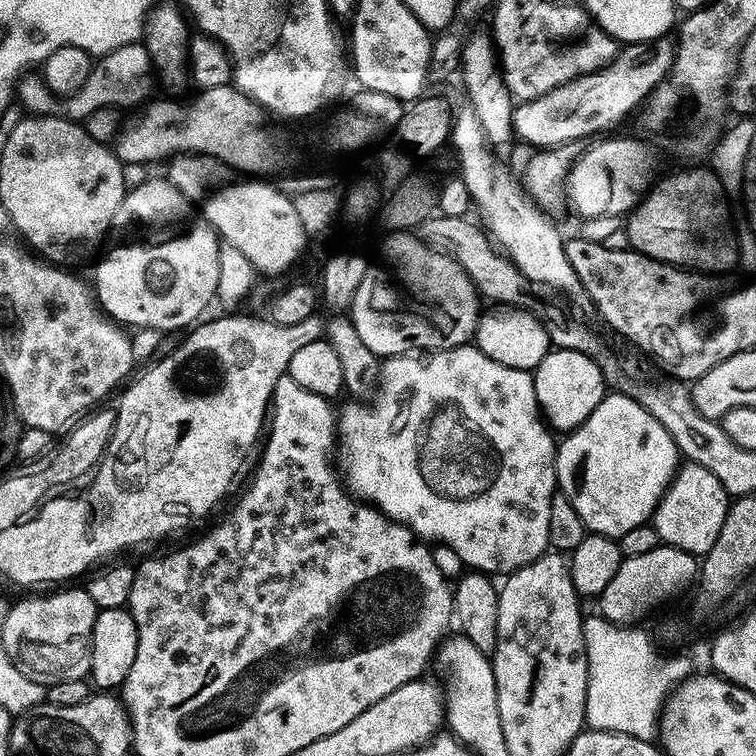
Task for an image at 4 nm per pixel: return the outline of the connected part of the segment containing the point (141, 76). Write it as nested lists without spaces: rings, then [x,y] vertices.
[[[143,43],[127,44],[99,57],[92,65],[90,78],[86,78],[82,87],[73,96],[63,97],[59,101],[59,111],[69,120],[83,122],[90,114],[94,114],[94,110],[103,108],[126,110],[134,107],[135,104],[143,105],[152,92],[152,80],[154,84],[152,59],[148,57]]]

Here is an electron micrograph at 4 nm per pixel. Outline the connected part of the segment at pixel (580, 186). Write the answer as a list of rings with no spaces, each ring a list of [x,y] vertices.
[[[620,136],[617,140],[602,139],[606,138],[597,139],[592,142],[597,144],[585,147],[568,172],[566,200],[580,218],[593,216],[620,218],[631,213],[649,191],[657,175],[656,152],[650,145],[635,140],[632,136]]]

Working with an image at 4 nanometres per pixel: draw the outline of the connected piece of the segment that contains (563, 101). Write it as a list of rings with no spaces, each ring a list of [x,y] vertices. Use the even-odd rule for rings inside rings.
[[[660,37],[659,40],[621,47],[615,59],[606,67],[599,68],[598,71],[588,75],[582,75],[561,87],[555,87],[554,90],[540,95],[537,99],[519,103],[513,114],[515,137],[522,138],[534,145],[534,148],[545,148],[578,142],[583,140],[582,138],[605,133],[602,131],[620,123],[636,106],[638,108],[647,99],[649,93],[664,80],[669,69],[672,68],[674,52],[675,45],[669,37]]]

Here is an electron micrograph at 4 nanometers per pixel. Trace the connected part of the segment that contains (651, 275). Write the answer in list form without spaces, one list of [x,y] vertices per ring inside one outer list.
[[[577,238],[577,240],[569,239],[565,243],[566,258],[570,262],[570,266],[574,266],[574,274],[578,274],[578,278],[582,282],[582,286],[588,291],[588,297],[592,299],[592,308],[600,311],[600,316],[617,332],[620,336],[625,336],[630,343],[636,348],[641,348],[648,356],[653,356],[660,363],[660,368],[664,372],[669,372],[669,377],[675,378],[681,382],[691,382],[698,379],[702,374],[706,374],[704,368],[710,370],[714,366],[718,366],[718,362],[722,362],[726,358],[730,358],[734,354],[744,352],[748,348],[748,292],[740,292],[743,283],[730,282],[728,280],[717,279],[712,274],[697,274],[695,271],[678,268],[675,264],[663,264],[661,260],[655,260],[649,256],[644,256],[640,252],[633,250],[631,247],[624,248],[608,248],[607,243],[598,240],[585,240]]]

